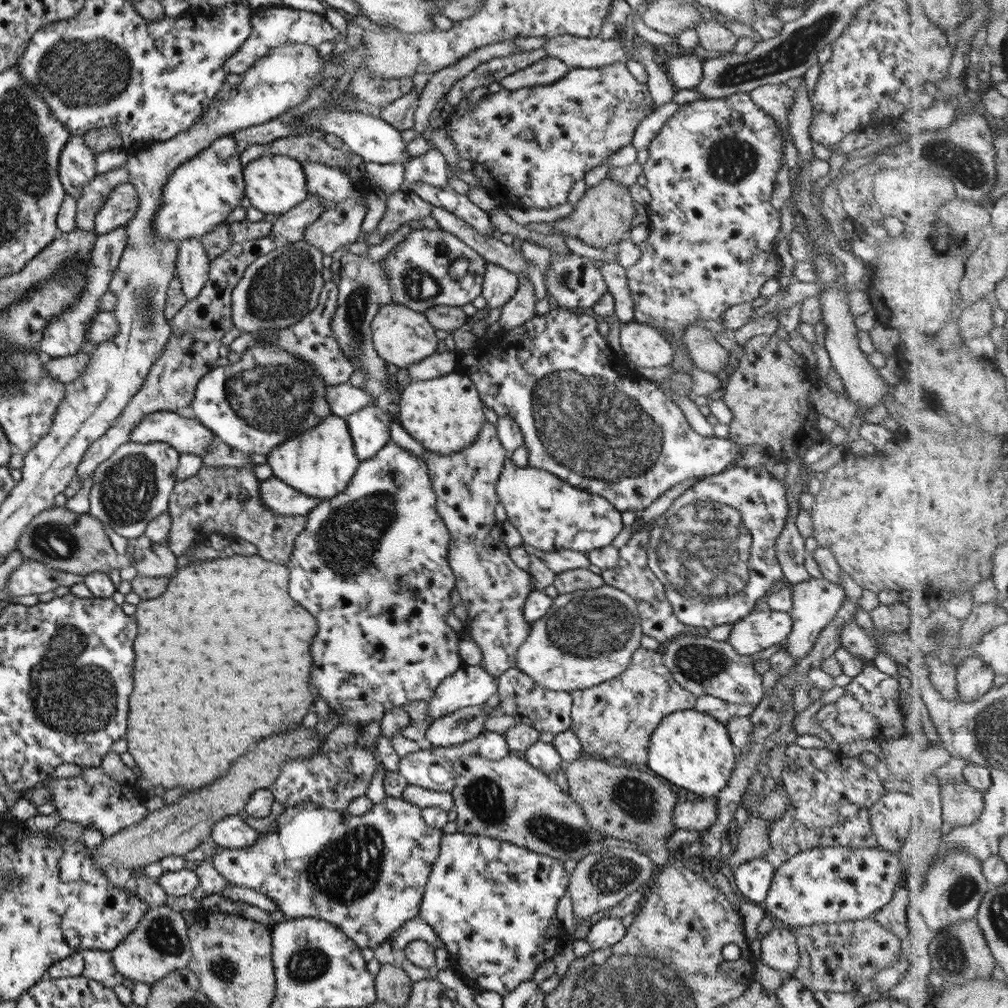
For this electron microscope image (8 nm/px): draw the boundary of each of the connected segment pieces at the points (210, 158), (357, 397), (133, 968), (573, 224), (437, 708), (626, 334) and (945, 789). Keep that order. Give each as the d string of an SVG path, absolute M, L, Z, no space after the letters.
M234 134L217 137L167 178L161 192L159 209L155 210L152 227L158 239L175 243L186 238L199 238L219 224L240 204L244 195L242 167L239 163Z
M348 381L326 387L325 398L331 415L344 419L364 406L375 406L371 395Z
M158 905L146 910L135 928L110 950L110 957L115 970L126 979L150 985L171 971L185 968L191 953L185 921L179 911L171 910L169 906Z
M606 177L601 183L587 187L583 197L577 200L573 212L569 216L553 220L552 227L554 230L561 231L560 234L563 236L578 238L585 246L601 249L614 248L619 240L625 238L631 220L636 216L633 207L635 203L628 190L629 188Z
M464 665L453 675L447 676L439 685L432 698L427 700L428 715L439 718L464 706L483 705L496 695L496 678L477 665Z
M635 320L622 323L619 328L619 342L625 360L637 367L657 368L672 361L673 346L655 327L639 324Z
M964 779L942 787L942 811L947 827L973 824L985 810L984 791Z

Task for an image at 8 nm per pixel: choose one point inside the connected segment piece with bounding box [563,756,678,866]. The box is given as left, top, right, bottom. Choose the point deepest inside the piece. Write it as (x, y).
(624, 802)

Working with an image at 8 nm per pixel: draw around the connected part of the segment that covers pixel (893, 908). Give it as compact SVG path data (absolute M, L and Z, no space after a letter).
M904 883L896 885L889 903L873 914L875 922L879 923L885 930L895 934L900 940L905 940L907 932L905 928L905 904L907 904L908 890L909 887Z

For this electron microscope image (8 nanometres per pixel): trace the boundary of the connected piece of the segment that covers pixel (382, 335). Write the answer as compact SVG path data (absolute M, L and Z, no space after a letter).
M389 302L381 305L371 319L370 329L373 348L386 364L393 364L398 368L408 367L435 354L438 339L434 328L423 313L412 311L402 304Z

